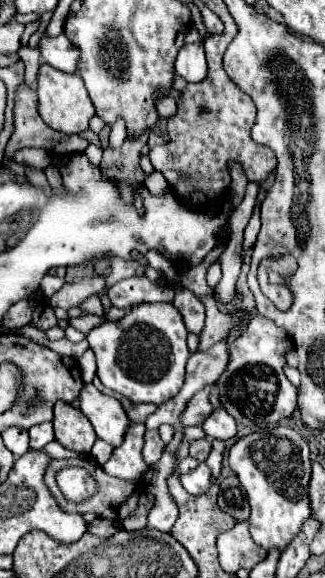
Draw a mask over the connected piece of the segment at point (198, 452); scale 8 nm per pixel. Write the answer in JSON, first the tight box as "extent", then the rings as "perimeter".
{"extent":[190,439,210,463],"perimeter":[[[206,439],[194,441],[194,443],[190,445],[190,457],[194,457],[194,459],[200,461],[200,463],[208,457],[208,453],[210,453],[210,443],[208,443]]]}

